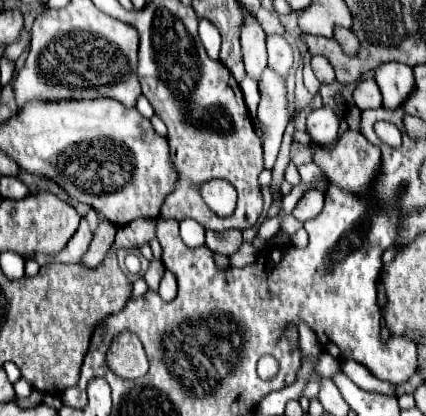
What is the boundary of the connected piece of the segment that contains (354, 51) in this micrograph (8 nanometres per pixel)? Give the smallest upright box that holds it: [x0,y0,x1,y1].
[334,25,360,57]

